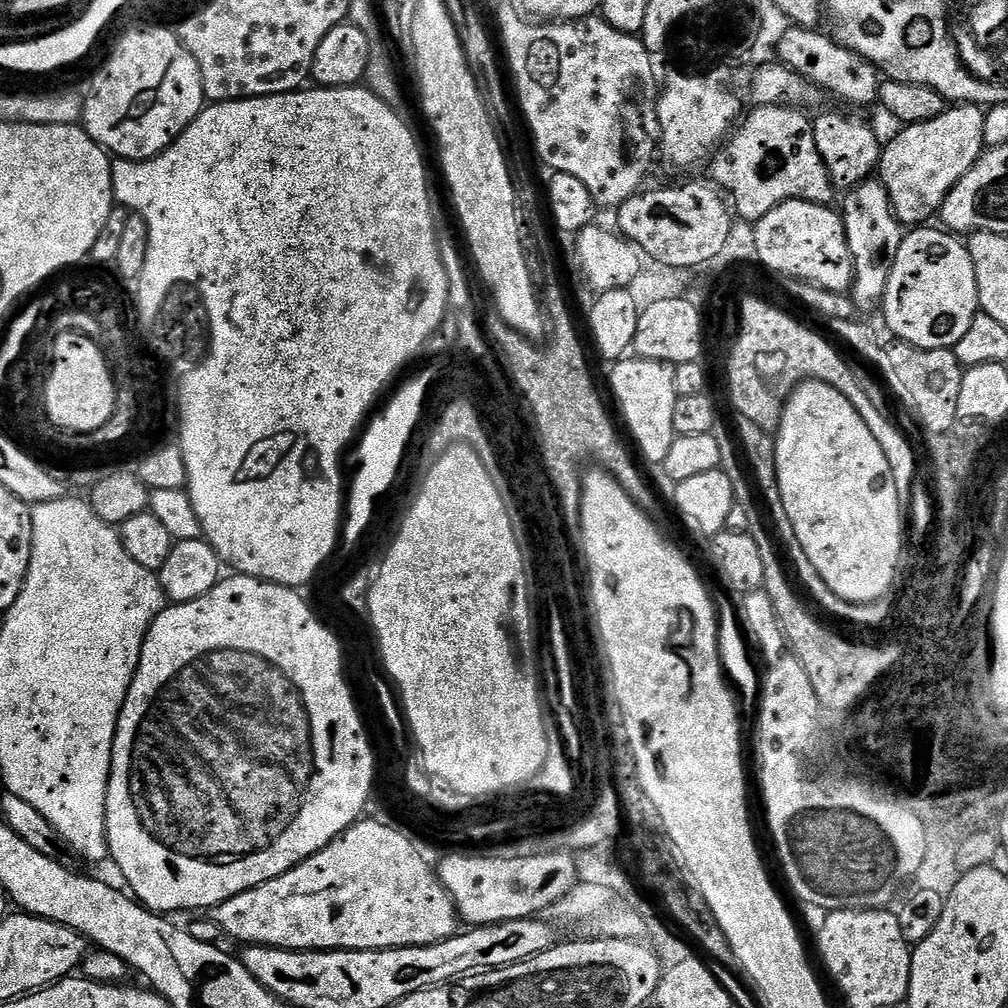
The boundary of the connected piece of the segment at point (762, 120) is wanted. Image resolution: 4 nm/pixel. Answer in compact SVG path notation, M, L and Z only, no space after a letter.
M762 104L753 109L748 116L748 121L746 116L743 123L720 145L710 161L713 176L711 179L717 188L730 194L735 215L739 219L741 216L744 220L755 222L770 214L770 210L774 210L779 204L785 204L787 200L805 200L811 204L831 205L832 195L834 195L832 179L818 154L812 120L804 117L799 112L801 109L796 106Z

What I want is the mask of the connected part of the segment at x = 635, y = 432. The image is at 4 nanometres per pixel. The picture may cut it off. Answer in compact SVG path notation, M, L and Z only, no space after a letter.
M625 358L611 365L612 373L608 380L612 383L612 396L624 415L624 424L630 435L636 439L640 452L656 466L663 465L666 454L670 454L670 446L675 442L677 434L674 430L674 390L673 365L666 362L654 362L639 358Z

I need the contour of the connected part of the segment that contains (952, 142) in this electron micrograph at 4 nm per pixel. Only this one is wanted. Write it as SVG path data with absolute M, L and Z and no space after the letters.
M962 104L948 106L938 118L930 122L909 124L899 129L901 132L892 141L883 145L880 153L878 179L884 183L888 198L892 203L892 213L904 226L924 226L937 215L944 200L954 190L954 186L974 167L986 151L984 142L984 112L977 105Z

